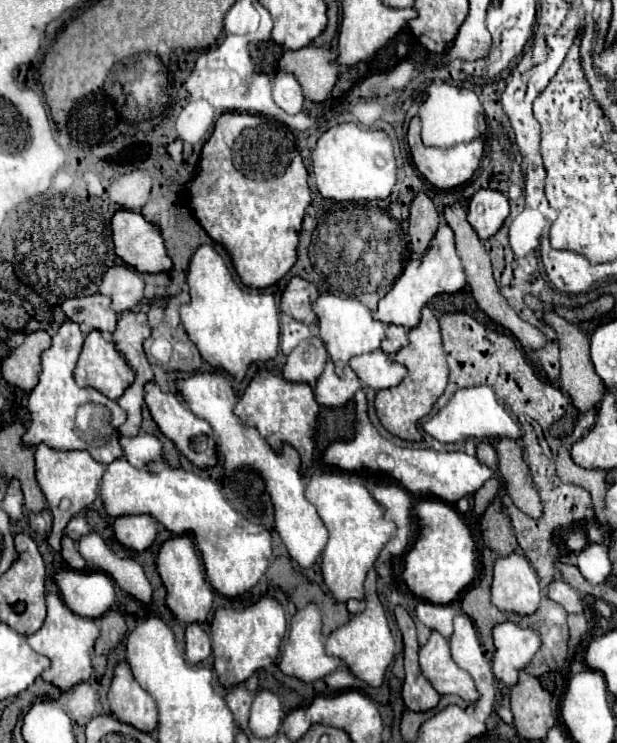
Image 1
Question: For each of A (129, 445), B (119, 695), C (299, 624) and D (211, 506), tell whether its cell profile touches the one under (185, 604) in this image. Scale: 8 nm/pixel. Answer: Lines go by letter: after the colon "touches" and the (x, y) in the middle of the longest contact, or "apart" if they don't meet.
A: apart
B: apart
C: apart
D: touches (200, 558)

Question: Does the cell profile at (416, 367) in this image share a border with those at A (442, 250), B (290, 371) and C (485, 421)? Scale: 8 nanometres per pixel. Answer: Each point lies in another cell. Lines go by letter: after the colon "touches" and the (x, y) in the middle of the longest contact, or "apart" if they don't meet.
A: touches (420, 317)
B: apart
C: touches (420, 428)

